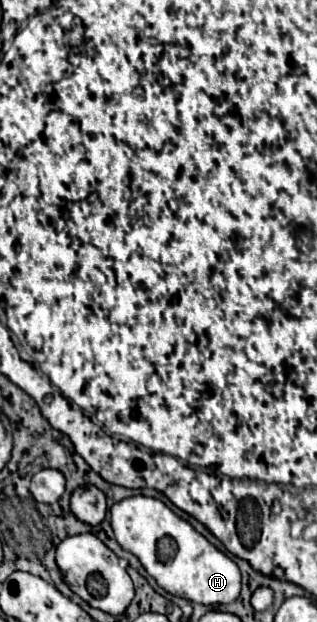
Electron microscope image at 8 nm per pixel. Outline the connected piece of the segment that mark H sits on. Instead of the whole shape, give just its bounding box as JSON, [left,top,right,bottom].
[110,495,238,605]

